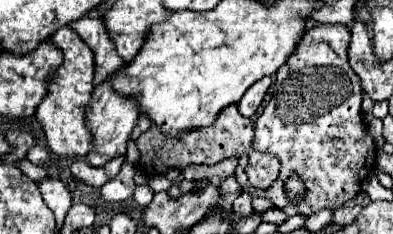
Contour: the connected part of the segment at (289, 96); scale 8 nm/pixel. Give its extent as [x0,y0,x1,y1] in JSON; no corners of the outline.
[235,24,375,216]

